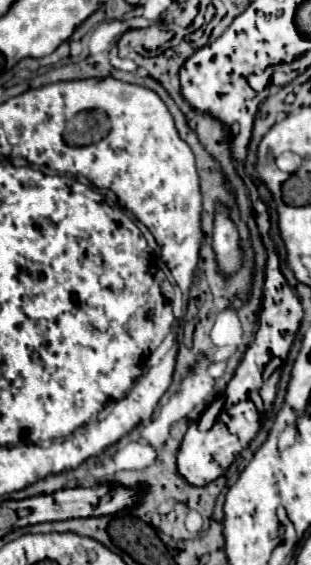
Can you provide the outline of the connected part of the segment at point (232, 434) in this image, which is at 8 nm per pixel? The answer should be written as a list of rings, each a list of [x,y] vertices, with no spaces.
[[[255,406],[253,414],[247,412],[247,420],[245,424],[231,424],[227,422],[227,416],[221,420],[215,420],[215,424],[207,430],[207,432],[199,432],[197,426],[193,424],[187,430],[187,436],[183,438],[179,452],[177,452],[177,472],[193,486],[205,486],[213,480],[217,480],[227,468],[229,464],[235,460],[235,456],[249,446],[249,442],[253,440],[253,436],[257,434],[257,430],[261,428],[261,414]]]

